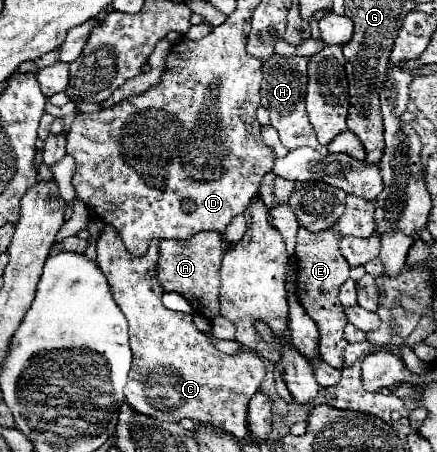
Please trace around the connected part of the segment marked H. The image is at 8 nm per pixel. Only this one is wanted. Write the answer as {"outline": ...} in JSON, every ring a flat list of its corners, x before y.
{"outline":[[274,53,272,59,262,61,262,107,270,113,270,123,278,131,280,141,286,149,298,149,308,145,320,153,328,153,324,145,318,143,312,125,308,123,308,113,304,105,304,91,308,85,308,57,280,57]]}

